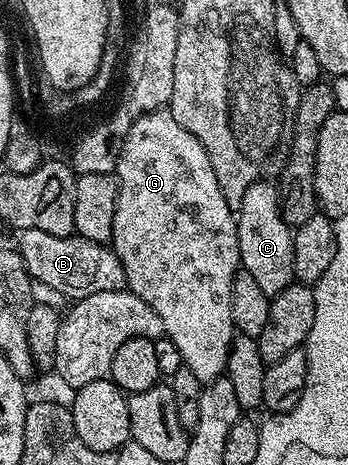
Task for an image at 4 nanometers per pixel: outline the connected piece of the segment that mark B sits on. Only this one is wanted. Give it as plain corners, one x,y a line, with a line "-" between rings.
28,229
17,238
16,250
22,254
31,280
56,289
67,300
77,301
92,297
92,293
112,293
126,287
124,265
120,265
120,257
105,243
88,241
77,233
68,237
52,237
52,233
44,233
40,229

